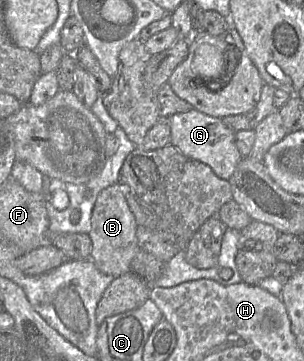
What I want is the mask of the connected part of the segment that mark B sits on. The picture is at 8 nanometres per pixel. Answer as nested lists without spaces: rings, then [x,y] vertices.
[[[118,183],[99,193],[92,212],[91,229],[88,233],[92,242],[90,259],[99,271],[113,277],[131,272],[131,262],[139,250],[136,236],[137,226],[135,217]]]

